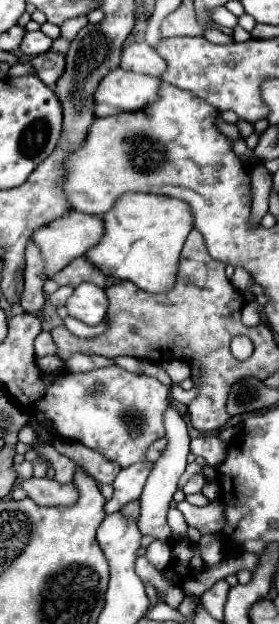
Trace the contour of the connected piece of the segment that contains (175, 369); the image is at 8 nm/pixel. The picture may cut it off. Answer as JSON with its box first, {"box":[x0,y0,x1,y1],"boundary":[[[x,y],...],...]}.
{"box":[161,361,190,384],"boundary":[[[165,361],[161,366],[175,384],[180,384],[182,381],[190,377],[190,369],[187,367],[185,361]]]}

